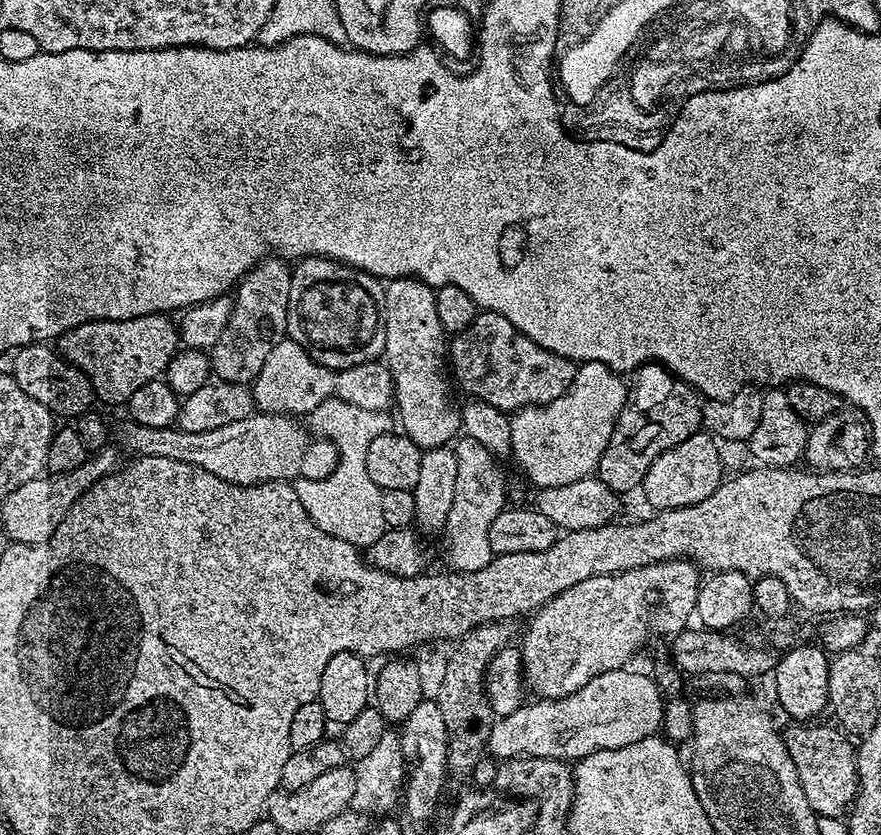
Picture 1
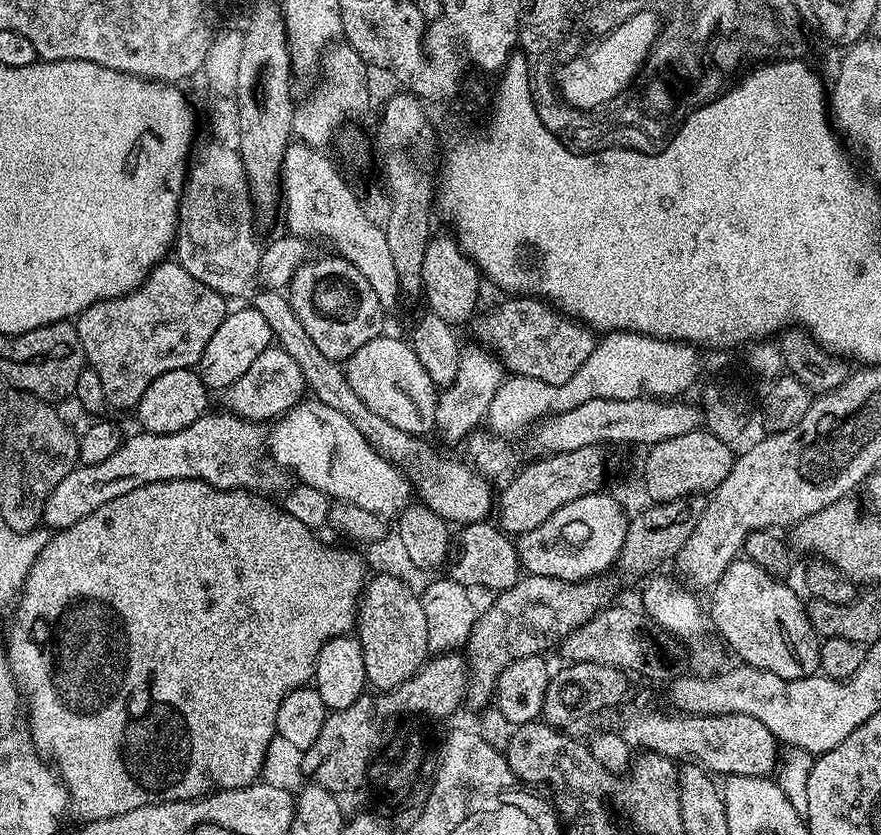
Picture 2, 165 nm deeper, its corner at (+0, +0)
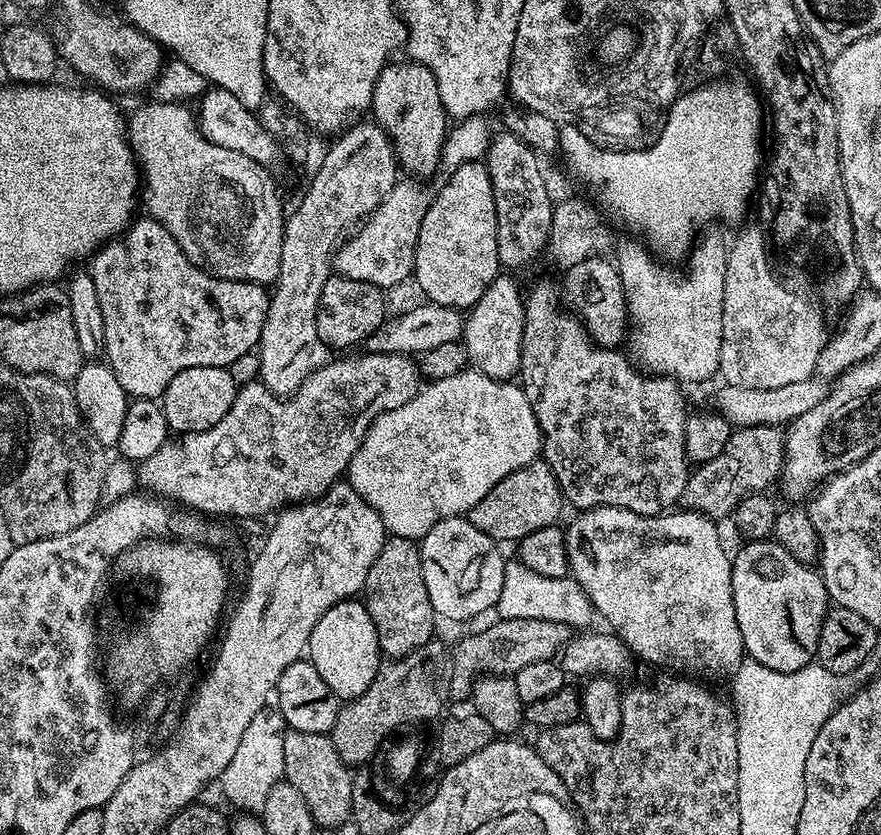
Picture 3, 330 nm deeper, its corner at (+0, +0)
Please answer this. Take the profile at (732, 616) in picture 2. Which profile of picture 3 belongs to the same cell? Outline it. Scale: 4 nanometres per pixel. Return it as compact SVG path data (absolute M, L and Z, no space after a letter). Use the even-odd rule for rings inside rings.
M775 539L750 540L741 545L732 556L732 593L734 614L738 617L738 630L742 630L746 656L756 659L770 670L802 670L816 660L822 622L830 607L824 577L813 565L798 562L794 554L786 554L786 550L782 550Z

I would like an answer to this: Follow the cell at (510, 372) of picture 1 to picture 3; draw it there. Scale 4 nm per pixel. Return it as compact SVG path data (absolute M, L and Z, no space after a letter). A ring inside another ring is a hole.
M600 254L587 256L582 262L563 269L562 300L582 321L589 336L601 348L616 348L625 339L629 327L628 307L620 272L611 259L603 260Z

